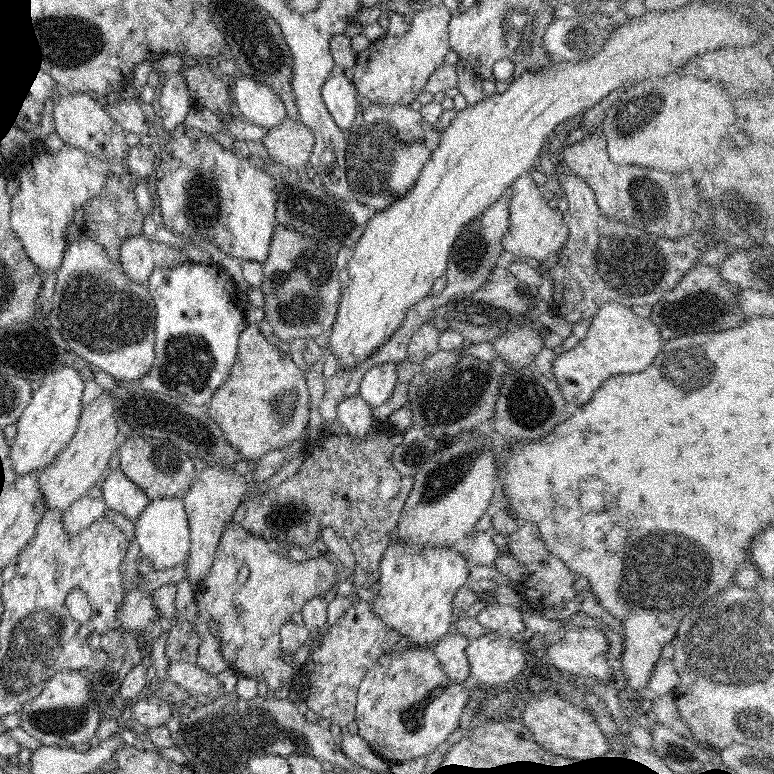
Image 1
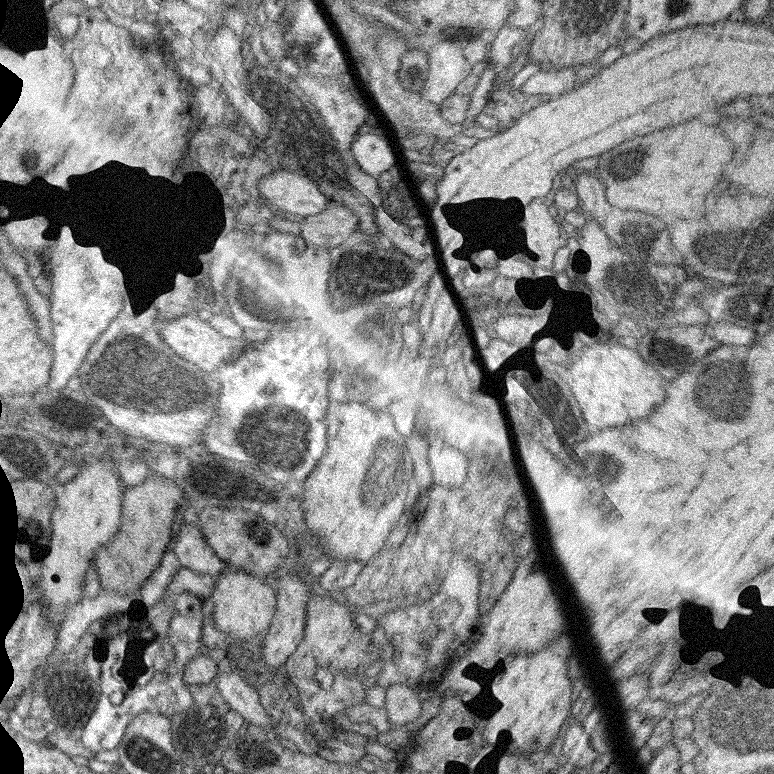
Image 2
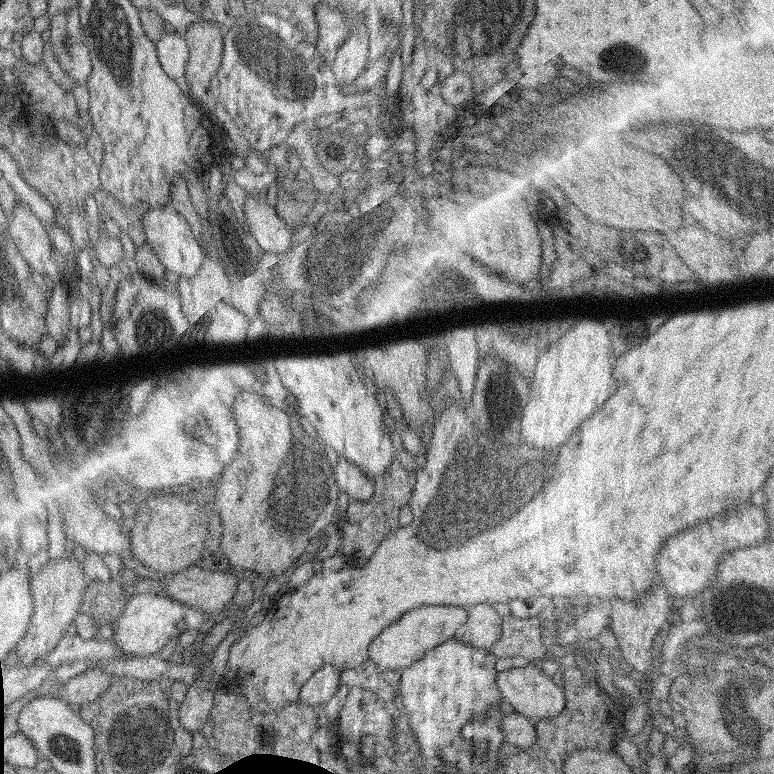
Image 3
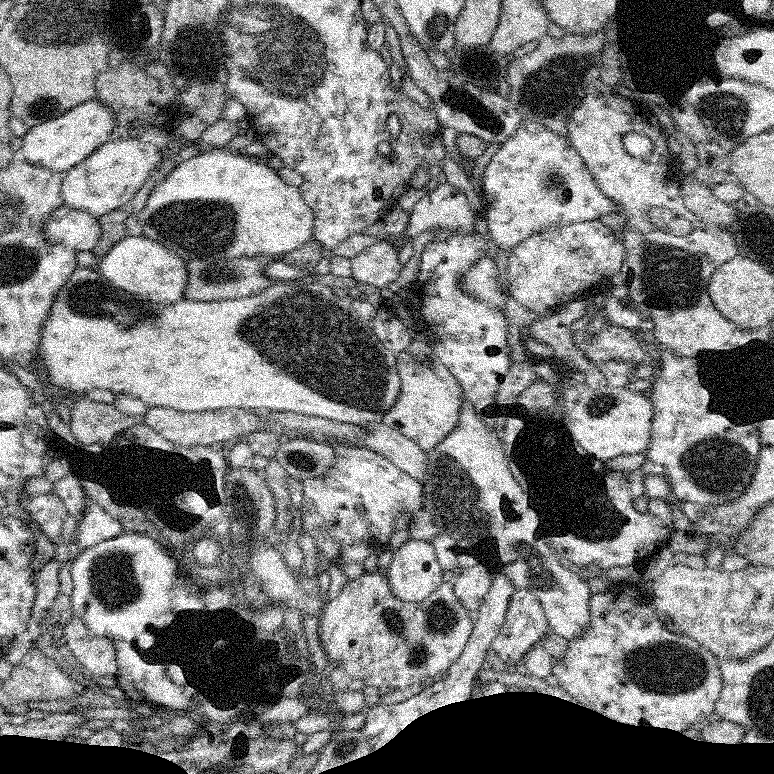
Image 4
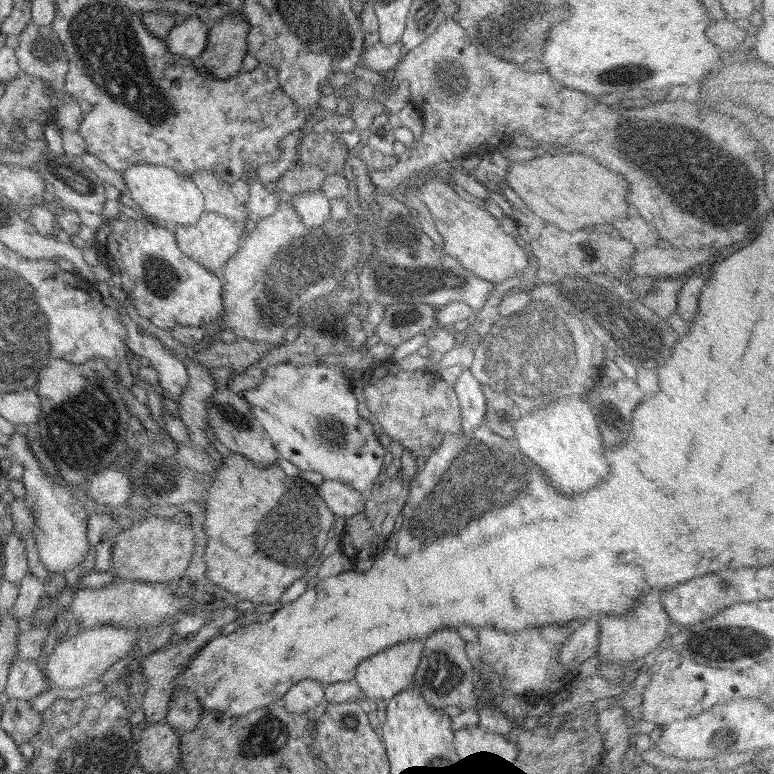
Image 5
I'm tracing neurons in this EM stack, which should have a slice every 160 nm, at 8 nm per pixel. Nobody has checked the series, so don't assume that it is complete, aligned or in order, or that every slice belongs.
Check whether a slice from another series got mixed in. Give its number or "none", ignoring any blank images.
4

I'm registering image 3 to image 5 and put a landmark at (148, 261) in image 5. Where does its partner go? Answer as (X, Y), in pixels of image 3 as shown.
(148, 334)

